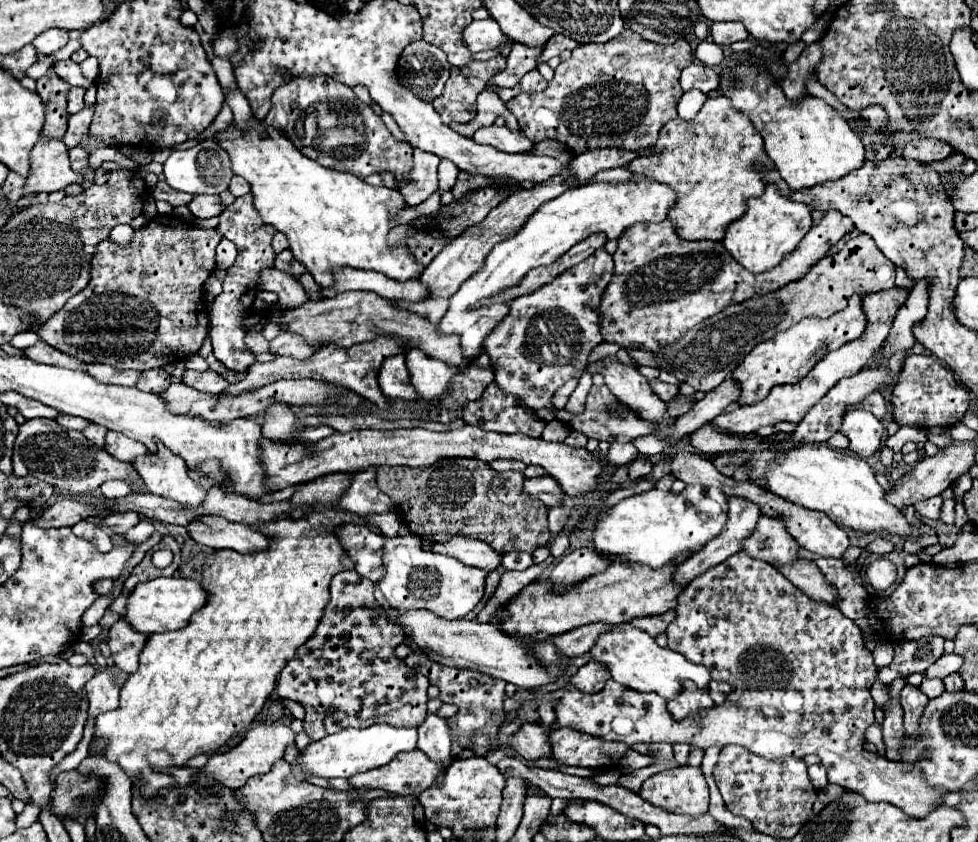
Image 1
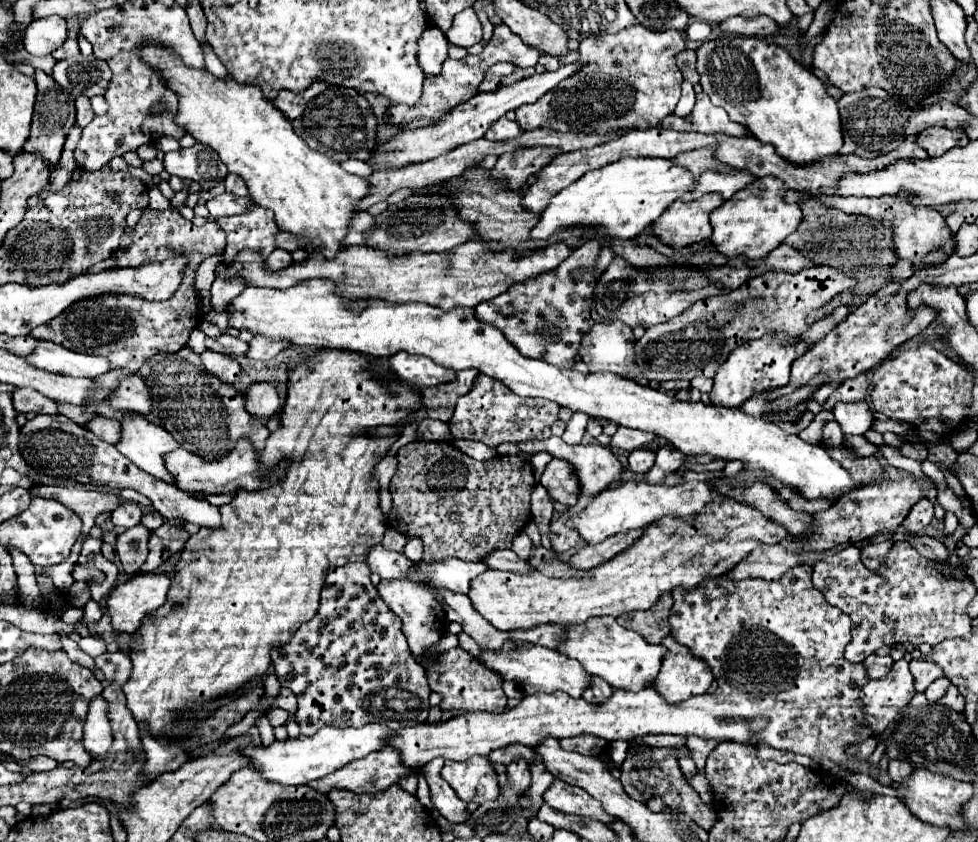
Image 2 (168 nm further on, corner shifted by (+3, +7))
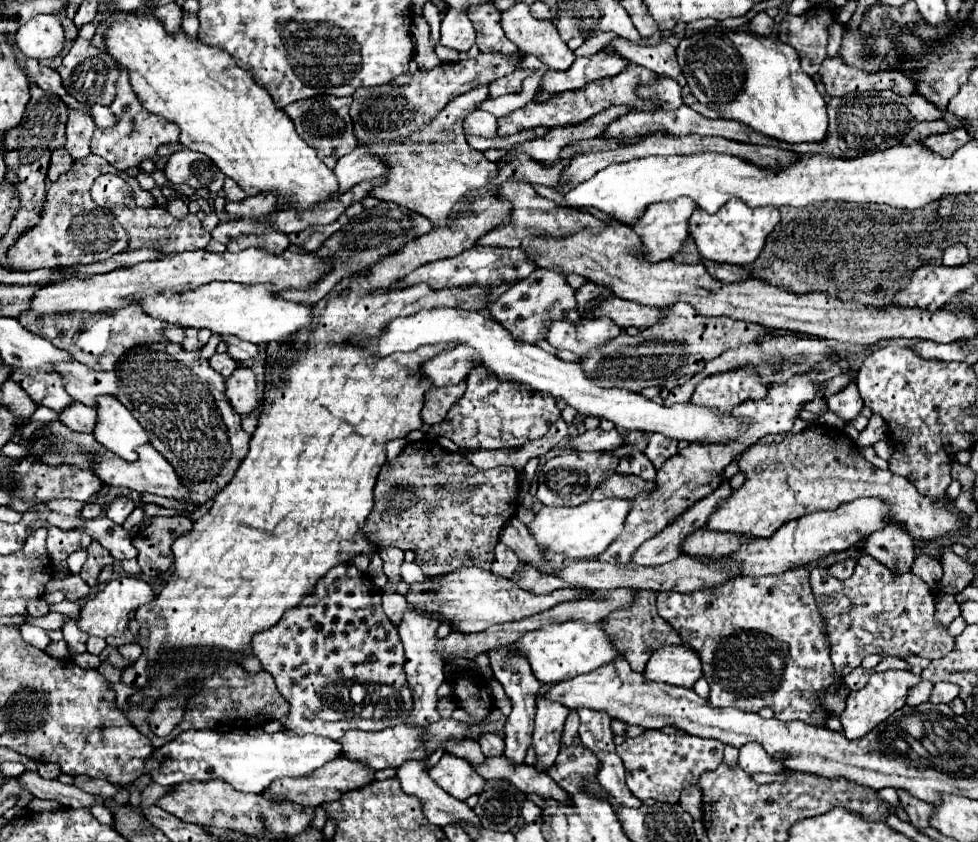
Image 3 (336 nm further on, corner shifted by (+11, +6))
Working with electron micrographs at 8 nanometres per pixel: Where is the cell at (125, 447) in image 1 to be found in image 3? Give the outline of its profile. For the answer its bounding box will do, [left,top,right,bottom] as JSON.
[58,402,96,432]

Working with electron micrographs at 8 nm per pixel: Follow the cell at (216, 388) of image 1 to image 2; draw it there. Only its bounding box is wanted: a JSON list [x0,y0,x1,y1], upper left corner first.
[200,351,240,385]

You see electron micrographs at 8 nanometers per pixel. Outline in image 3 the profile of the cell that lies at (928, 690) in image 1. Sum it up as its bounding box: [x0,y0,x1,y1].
[930,682,960,704]

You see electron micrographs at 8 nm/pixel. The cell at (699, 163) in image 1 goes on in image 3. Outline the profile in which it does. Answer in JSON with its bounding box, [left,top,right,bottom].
[632,198,696,262]

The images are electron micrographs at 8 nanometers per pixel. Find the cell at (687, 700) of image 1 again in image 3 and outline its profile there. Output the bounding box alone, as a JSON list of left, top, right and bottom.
[644,646,702,688]

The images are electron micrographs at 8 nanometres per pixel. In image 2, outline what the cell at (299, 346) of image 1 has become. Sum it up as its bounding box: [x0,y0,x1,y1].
[248,335,292,361]

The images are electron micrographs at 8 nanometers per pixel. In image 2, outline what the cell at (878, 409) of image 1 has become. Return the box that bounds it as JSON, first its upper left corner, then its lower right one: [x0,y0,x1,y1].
[838,375,870,403]

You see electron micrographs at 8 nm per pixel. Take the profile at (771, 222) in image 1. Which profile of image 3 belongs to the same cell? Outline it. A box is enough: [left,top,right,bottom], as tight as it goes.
[690,198,780,266]

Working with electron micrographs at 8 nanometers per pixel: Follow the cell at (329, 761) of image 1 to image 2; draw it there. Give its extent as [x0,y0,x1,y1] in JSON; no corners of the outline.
[246,723,394,785]

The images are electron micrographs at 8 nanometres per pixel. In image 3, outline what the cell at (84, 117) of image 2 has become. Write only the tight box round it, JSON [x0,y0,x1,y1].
[66,110,94,160]

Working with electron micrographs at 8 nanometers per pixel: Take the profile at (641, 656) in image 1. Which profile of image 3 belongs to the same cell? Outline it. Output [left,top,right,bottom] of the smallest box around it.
[514,622,622,684]

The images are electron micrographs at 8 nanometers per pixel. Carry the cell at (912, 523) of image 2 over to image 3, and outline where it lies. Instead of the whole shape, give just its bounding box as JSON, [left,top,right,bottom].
[864,524,914,574]

